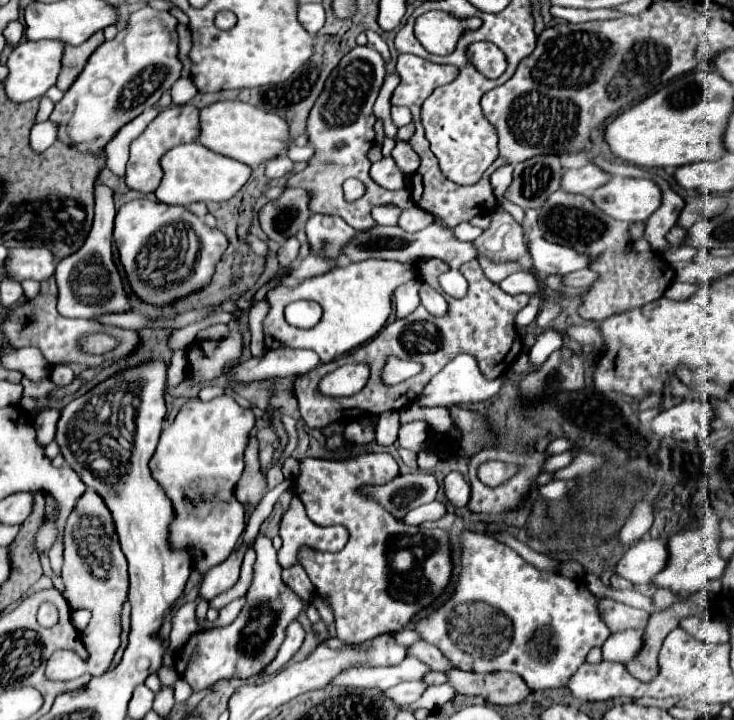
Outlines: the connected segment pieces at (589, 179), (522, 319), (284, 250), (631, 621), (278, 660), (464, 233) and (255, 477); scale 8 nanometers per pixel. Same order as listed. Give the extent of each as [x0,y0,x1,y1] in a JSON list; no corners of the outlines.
[[561,162,611,196],[515,306,539,328],[277,238,301,268],[599,600,647,632],[271,620,305,671],[453,222,483,240],[237,436,267,506]]

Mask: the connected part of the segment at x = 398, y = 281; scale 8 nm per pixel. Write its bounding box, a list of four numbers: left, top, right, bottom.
[263,260,417,362]

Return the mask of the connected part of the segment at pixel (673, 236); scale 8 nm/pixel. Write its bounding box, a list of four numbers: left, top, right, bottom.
[665,226,687,248]

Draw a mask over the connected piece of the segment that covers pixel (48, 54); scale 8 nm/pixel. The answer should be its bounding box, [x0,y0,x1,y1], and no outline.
[3,40,65,102]

